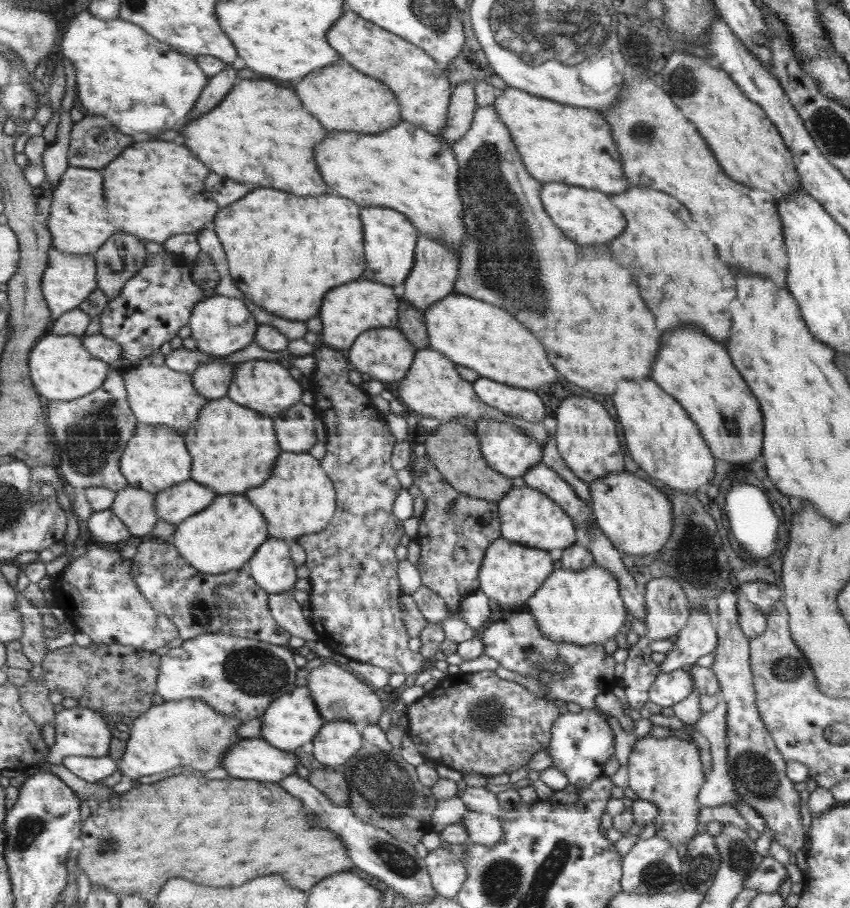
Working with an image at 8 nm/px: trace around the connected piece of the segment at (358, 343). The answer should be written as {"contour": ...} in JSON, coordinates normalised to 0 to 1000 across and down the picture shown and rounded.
{"contour":[[[440,361],[436,365],[431,365],[421,371],[412,384],[407,385],[408,395],[414,405],[436,412],[435,403],[438,401],[454,401],[466,407],[461,419],[478,416],[489,390],[492,390],[491,383],[476,372],[476,369],[468,361]]]}

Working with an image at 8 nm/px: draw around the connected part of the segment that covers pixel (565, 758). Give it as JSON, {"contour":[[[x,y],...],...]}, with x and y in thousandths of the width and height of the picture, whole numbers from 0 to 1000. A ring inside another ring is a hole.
{"contour":[[[699,780],[696,782],[684,781],[678,786],[668,784],[659,790],[659,797],[654,797],[654,811],[649,811],[649,819],[645,822],[645,831],[653,838],[651,845],[659,848],[669,860],[671,865],[675,865],[678,868],[691,867],[692,863],[700,862],[700,859],[709,851],[709,846],[713,839],[718,836],[718,833],[724,830],[724,813],[720,802],[713,793],[713,789],[707,784],[701,784]]]}

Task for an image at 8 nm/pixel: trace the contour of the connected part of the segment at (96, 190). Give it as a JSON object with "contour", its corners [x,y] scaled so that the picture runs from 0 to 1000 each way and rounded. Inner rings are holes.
{"contour":[[[164,152],[122,186],[82,182],[74,192],[67,208],[62,211],[58,252],[62,258],[62,271],[79,279],[102,281],[114,279],[132,259],[141,253],[155,256],[171,267],[193,269],[212,258],[238,256],[251,249],[254,238],[261,231],[244,207],[247,183],[226,170],[224,163],[195,154]]]}

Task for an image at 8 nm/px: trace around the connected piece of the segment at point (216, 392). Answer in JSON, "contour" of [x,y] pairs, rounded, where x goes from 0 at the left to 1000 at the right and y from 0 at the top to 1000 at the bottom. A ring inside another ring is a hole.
{"contour":[[[242,399],[235,401],[229,413],[232,427],[244,436],[245,442],[258,441],[269,436],[273,422],[273,405],[278,401],[259,401],[259,399]]]}

